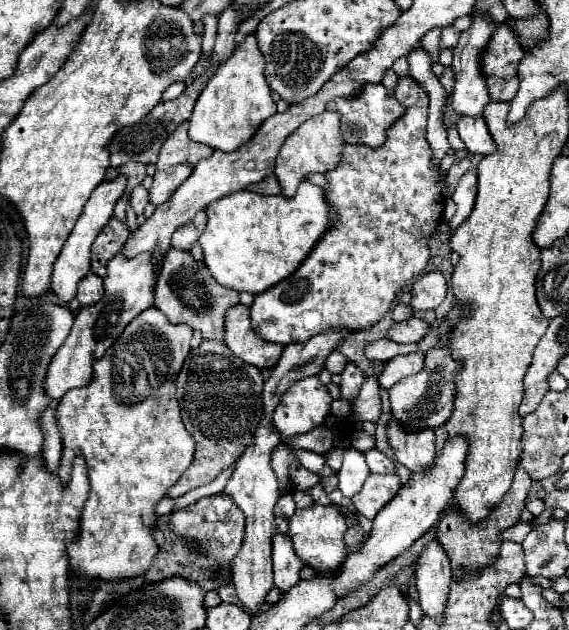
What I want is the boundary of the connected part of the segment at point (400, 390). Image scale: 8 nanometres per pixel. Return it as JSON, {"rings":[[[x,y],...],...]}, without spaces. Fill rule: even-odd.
{"rings":[[[434,347],[424,361],[424,369],[414,377],[398,381],[388,389],[392,403],[392,417],[406,431],[422,431],[428,427],[444,425],[452,413],[452,395],[456,393],[456,385],[452,383],[452,375],[456,375],[456,365],[448,359],[448,347]]]}

